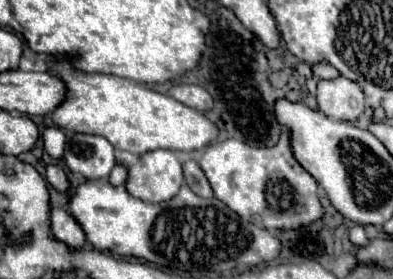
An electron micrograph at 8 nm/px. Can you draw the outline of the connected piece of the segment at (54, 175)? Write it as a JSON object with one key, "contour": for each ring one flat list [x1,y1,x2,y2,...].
{"contour":[[47,166,47,182,57,190,57,192,67,192,71,188,71,182,63,168,59,166]]}

